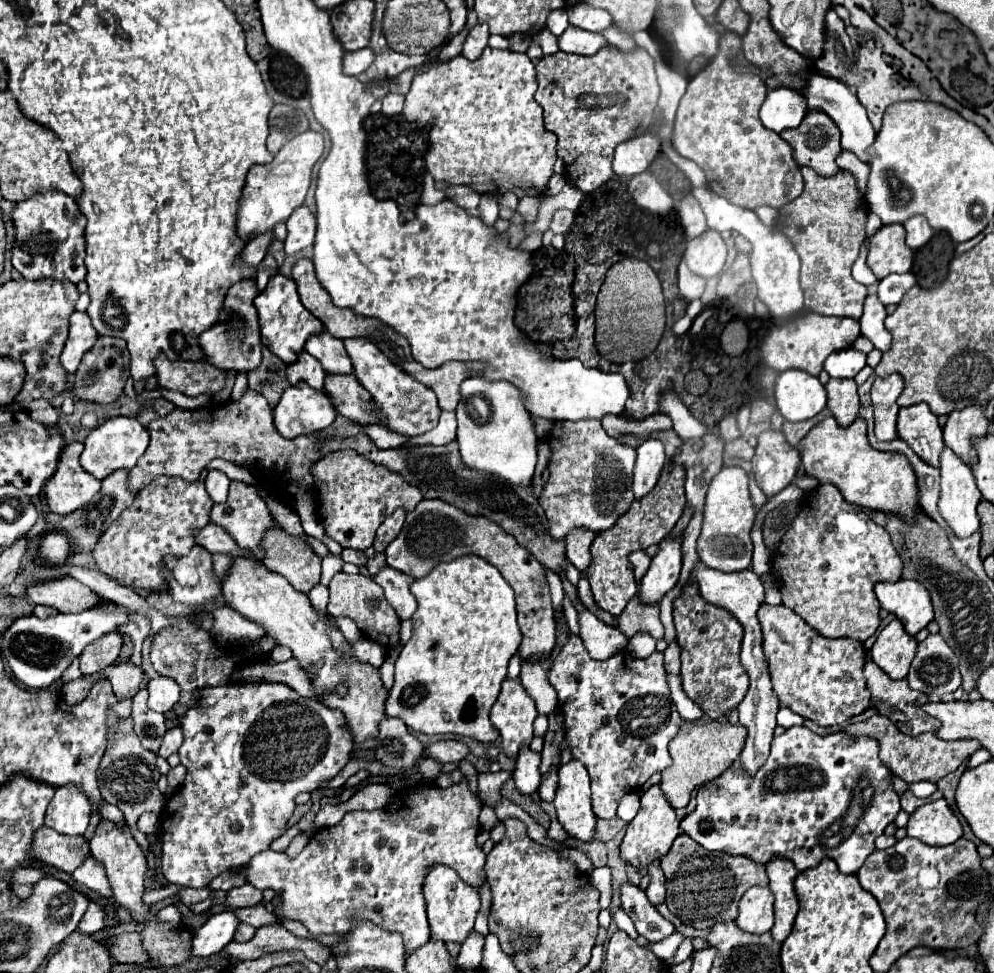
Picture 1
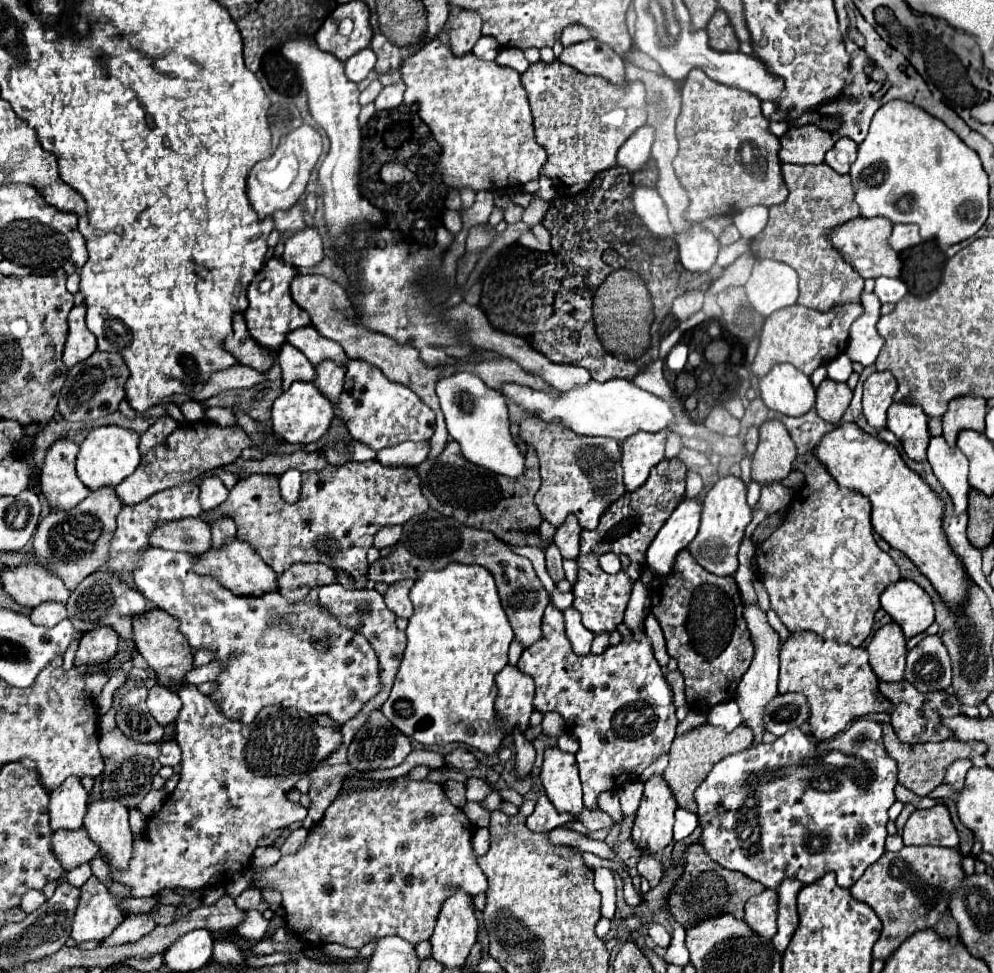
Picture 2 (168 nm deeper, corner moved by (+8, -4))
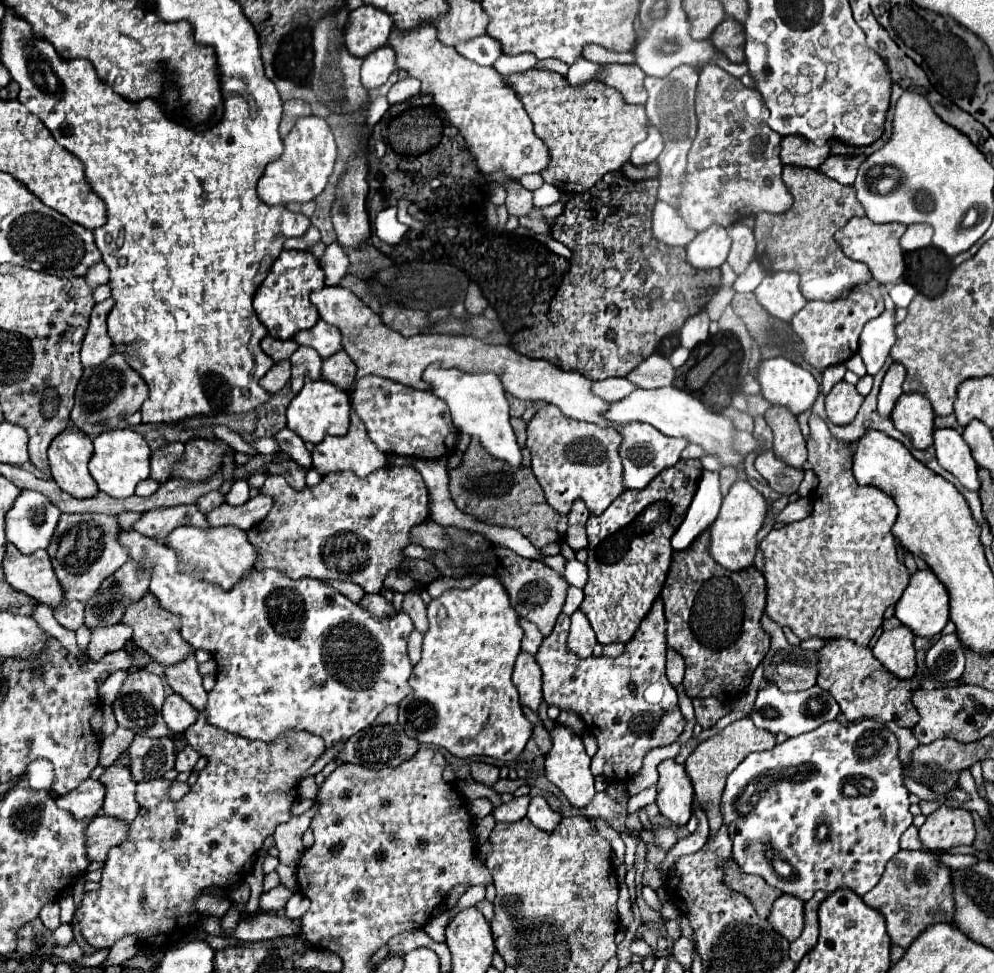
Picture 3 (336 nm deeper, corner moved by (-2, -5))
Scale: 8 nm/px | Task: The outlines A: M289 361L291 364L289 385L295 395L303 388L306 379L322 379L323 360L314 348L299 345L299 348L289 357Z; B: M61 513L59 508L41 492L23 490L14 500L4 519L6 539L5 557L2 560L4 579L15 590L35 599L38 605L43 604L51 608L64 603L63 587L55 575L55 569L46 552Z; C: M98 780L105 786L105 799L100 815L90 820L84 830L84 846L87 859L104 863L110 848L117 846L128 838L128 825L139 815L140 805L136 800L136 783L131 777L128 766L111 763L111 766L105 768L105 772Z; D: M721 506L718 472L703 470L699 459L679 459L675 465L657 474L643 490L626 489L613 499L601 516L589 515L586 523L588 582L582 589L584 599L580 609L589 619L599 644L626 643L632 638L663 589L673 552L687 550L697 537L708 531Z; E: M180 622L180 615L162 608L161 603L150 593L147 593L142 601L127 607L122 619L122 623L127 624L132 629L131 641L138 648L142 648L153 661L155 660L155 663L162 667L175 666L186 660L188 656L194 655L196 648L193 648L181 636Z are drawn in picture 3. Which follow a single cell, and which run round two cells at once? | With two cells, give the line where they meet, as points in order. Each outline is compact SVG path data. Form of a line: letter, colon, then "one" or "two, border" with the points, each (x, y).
A: one
B: two, border (6, 543), (11, 543), (23, 554), (32, 553), (40, 548), (45, 549)
C: two, border (100, 815), (114, 817), (127, 825)
D: two, border (704, 470), (701, 473), (684, 517), (669, 538), (670, 548), (673, 551)
E: one

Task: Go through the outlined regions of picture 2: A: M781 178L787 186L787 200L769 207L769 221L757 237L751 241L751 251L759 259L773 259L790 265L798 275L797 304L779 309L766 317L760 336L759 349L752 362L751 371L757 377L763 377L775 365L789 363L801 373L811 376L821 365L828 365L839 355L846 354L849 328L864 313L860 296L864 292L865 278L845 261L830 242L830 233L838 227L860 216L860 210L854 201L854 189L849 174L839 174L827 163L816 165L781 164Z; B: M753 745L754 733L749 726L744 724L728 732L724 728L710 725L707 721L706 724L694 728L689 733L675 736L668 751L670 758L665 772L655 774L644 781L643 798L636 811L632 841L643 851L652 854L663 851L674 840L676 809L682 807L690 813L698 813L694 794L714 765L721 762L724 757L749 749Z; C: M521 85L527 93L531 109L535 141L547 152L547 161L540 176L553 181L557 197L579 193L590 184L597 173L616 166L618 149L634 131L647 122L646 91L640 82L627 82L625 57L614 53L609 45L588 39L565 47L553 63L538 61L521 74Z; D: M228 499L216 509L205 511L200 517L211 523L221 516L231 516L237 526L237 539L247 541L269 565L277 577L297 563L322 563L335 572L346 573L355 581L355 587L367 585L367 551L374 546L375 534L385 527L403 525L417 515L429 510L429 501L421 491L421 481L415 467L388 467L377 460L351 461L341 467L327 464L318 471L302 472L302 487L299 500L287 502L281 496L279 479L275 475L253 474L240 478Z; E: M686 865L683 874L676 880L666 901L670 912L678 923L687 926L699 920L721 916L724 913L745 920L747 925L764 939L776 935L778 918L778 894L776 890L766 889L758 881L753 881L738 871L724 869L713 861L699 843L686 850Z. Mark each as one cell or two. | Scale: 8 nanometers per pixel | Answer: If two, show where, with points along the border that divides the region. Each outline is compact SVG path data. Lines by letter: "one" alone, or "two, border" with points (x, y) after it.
A: two, border (859, 302), (835, 304), (827, 310), (817, 310), (800, 303), (797, 304)
B: two, border (662, 774), (671, 790), (678, 806)
C: two, border (556, 59), (576, 68), (584, 74), (596, 74), (614, 84), (623, 85), (627, 83)
D: one
E: two, border (765, 889), (754, 894), (745, 903), (744, 919)

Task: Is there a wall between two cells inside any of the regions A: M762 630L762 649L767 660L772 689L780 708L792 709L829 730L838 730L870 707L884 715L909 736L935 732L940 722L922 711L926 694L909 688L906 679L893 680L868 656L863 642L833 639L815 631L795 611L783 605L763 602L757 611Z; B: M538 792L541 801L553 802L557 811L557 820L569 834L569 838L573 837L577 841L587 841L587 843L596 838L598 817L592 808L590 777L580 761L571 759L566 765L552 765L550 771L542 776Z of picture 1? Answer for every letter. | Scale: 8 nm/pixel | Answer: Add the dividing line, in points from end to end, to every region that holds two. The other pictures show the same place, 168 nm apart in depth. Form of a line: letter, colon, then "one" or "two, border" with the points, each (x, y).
A: two, border (868, 656), (861, 669), (871, 706)
B: two, border (559, 765), (557, 767), (557, 782), (555, 784), (553, 801)

